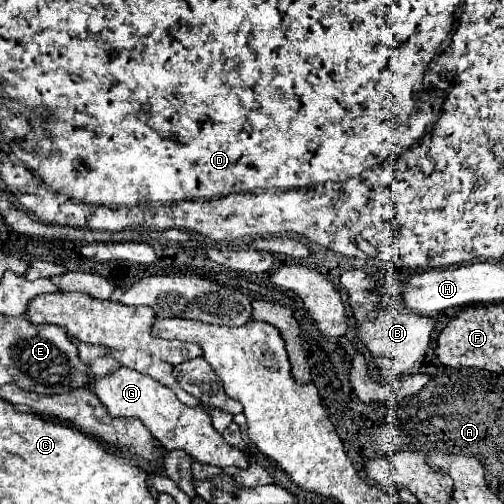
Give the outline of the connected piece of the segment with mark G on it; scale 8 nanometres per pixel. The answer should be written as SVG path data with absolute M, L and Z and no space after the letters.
M121 367L107 377L97 377L97 381L89 387L89 391L103 401L111 417L139 417L143 425L151 431L151 435L157 437L167 451L173 451L173 449L185 451L195 461L213 465L213 467L247 469L249 465L247 463L249 457L241 449L229 445L221 437L221 433L215 431L211 417L203 407L183 405L169 387L161 385L159 381L155 381L145 373Z

